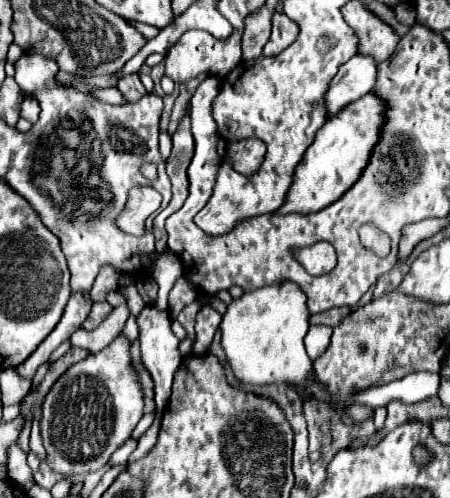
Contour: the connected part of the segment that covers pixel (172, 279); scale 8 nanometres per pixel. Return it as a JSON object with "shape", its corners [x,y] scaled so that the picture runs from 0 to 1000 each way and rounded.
{"shape":[[[364,504],[353,510],[340,536],[340,560],[351,570],[351,598],[344,612],[351,620],[371,622],[373,590],[387,568],[407,552],[409,538],[389,510]]]}

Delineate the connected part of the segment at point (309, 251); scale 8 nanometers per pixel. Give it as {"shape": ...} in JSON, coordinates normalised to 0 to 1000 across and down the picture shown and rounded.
{"shape":[[[713,484],[691,496],[658,504],[658,520],[676,528],[684,548],[716,552],[716,548],[738,544],[738,536],[747,532],[747,504],[731,486]]]}

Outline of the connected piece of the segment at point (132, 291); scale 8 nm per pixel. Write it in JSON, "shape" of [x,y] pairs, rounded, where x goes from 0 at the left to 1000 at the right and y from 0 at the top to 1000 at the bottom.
{"shape":[[[293,570],[282,576],[264,576],[262,580],[280,598],[280,612],[291,631],[304,637],[311,624],[322,616],[322,608],[304,584],[302,572]]]}

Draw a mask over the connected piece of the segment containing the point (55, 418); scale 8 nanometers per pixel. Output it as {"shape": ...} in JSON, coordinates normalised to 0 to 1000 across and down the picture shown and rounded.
{"shape":[[[258,677],[222,709],[151,741],[93,809],[89,873],[107,910],[102,930],[133,954],[200,950],[231,938],[244,914],[271,898],[316,837],[316,785],[289,737],[289,689]]]}

